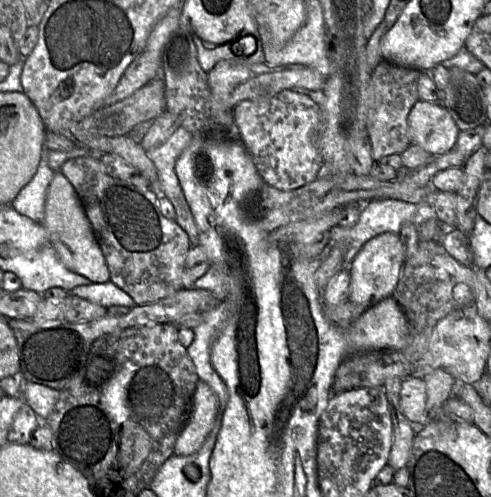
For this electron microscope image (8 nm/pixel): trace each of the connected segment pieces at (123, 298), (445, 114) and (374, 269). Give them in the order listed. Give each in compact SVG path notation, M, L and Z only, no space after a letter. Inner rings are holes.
M111 280L104 283L91 283L77 286L69 291L69 294L85 298L105 308L111 306L133 308L136 306L133 298Z
M420 99L408 116L408 129L412 144L434 157L455 149L460 132L445 106Z
M386 232L367 242L348 267L351 285L348 299L356 305L370 308L392 297L400 281L406 253L400 234Z

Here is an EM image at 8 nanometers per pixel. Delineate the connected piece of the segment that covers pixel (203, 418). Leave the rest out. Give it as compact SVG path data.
M199 379L186 422L176 440L174 454L188 456L197 452L213 428L217 412L217 395Z

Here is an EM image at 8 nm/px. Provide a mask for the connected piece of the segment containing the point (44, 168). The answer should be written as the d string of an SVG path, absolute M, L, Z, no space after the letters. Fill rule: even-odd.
M43 148L35 174L11 202L15 211L40 223L44 220L47 189L54 176L54 171L48 165L48 151Z

